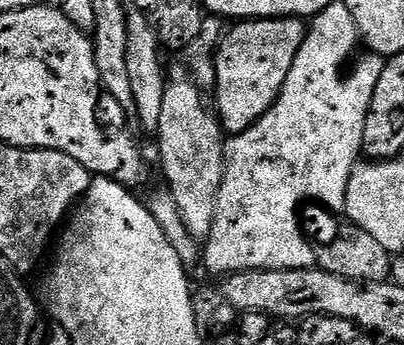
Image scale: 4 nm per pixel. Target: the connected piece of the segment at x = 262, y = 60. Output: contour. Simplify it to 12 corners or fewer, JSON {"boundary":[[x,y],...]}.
{"boundary":[[248,18],[215,49],[227,134],[275,105],[309,31]]}

